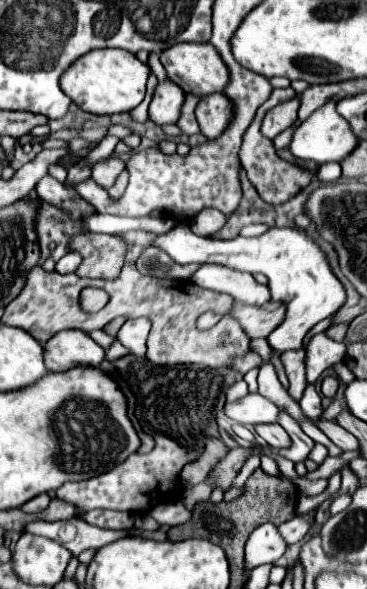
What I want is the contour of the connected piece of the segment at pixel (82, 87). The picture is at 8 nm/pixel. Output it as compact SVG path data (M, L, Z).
M98 48L82 54L68 66L68 70L60 76L60 88L84 112L120 114L134 110L142 102L146 94L146 80L148 66L134 54L120 48Z

